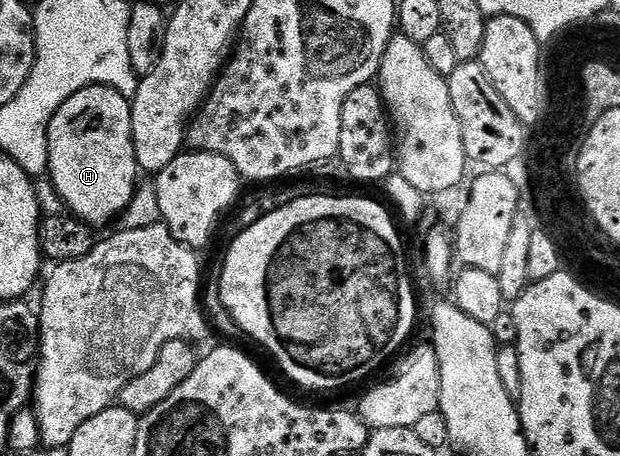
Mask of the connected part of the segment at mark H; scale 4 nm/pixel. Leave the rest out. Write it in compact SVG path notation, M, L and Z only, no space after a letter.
M110 85L81 89L49 124L49 172L53 189L68 212L86 225L100 227L113 221L133 201L139 170L133 146L133 106Z

